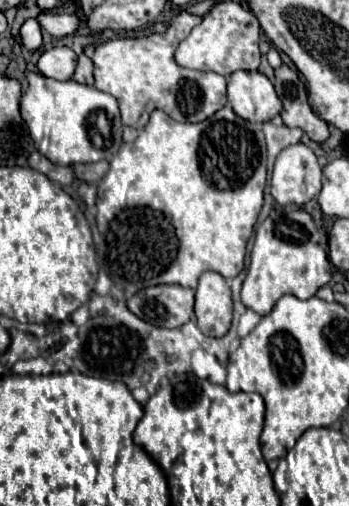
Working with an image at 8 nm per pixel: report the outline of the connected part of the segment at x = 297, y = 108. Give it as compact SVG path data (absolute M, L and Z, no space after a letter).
M287 65L275 69L275 91L283 103L281 117L287 127L303 129L317 143L323 143L329 137L329 127L311 111L305 81L295 69Z

